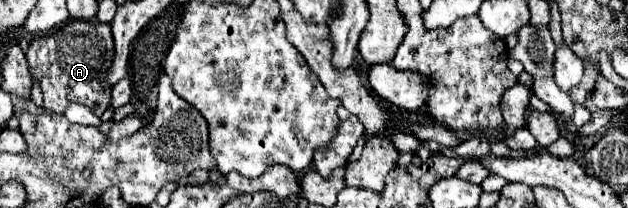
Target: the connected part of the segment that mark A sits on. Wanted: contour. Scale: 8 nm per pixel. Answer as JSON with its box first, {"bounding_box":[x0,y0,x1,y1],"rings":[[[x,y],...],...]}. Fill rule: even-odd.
{"bounding_box":[26,21,114,115],"rings":[[[68,21],[64,27],[44,37],[34,37],[26,59],[32,75],[38,79],[44,95],[44,107],[64,113],[70,103],[86,105],[94,115],[102,115],[110,103],[110,89],[102,87],[114,57],[114,41],[108,23]]]}

